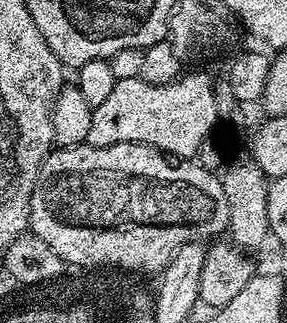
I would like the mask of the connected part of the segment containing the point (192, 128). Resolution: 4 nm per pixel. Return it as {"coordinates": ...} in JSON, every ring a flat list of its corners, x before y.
{"coordinates":[[188,73,169,85,151,85,139,77,116,82,114,91,92,110,87,144,110,147,114,143,137,141,153,145,174,157,192,159,206,145,212,128,218,125,214,105,213,78,204,73]]}

